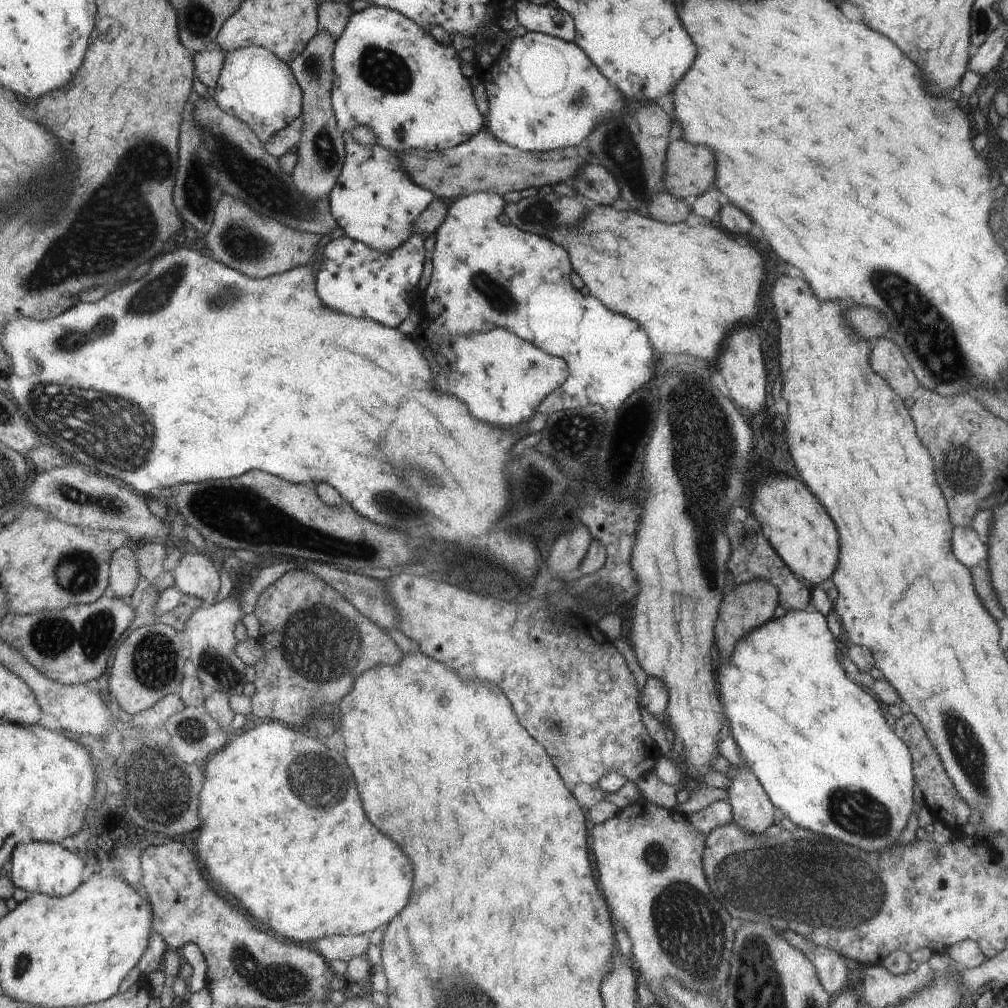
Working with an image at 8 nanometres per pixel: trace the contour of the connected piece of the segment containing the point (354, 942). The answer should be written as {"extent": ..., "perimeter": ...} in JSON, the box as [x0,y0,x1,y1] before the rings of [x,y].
{"extent":[315,935,371,962],"perimeter":[[[334,935],[317,940],[315,944],[320,955],[328,962],[332,960],[348,962],[367,952],[368,945],[371,943],[368,935]]]}

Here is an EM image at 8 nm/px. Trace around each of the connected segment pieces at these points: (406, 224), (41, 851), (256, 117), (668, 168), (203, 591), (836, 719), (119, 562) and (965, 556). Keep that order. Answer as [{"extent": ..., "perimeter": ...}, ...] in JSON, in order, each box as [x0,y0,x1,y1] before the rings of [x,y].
[{"extent":[329,139,435,253],"perimeter":[[[346,139],[345,161],[331,190],[329,207],[346,237],[381,253],[391,253],[413,232],[415,220],[428,208],[435,194],[418,186],[401,170],[399,156],[378,144],[360,145]]]},{"extent":[10,840,87,897],"perimeter":[[[32,840],[18,843],[13,850],[10,880],[15,888],[22,888],[28,895],[42,893],[53,897],[68,896],[82,883],[82,870],[86,868],[87,861],[62,845]]]},{"extent":[212,47,302,144],"perimeter":[[[240,47],[238,50],[226,53],[223,65],[217,80],[216,88],[212,93],[216,104],[230,116],[245,122],[250,130],[264,144],[271,136],[285,129],[293,120],[301,116],[302,91],[296,77],[288,63],[280,60],[264,47]]]},{"extent":[663,139,714,201],"perimeter":[[[682,139],[668,143],[663,174],[666,192],[689,201],[704,194],[714,179],[714,156],[708,148]]]},{"extent":[173,550,220,604],"perimeter":[[[194,550],[183,551],[173,580],[182,595],[188,595],[208,604],[216,603],[220,588],[219,569],[206,555]]]},{"extent":[716,607,918,852],"perimeter":[[[812,607],[803,611],[787,611],[784,616],[770,619],[747,632],[747,635],[741,636],[727,659],[722,660],[722,656],[718,656],[720,661],[718,676],[716,676],[718,690],[720,690],[718,696],[725,710],[725,718],[729,720],[731,734],[736,741],[741,758],[757,776],[758,782],[763,786],[775,808],[780,808],[786,818],[790,818],[800,828],[819,834],[823,838],[855,846],[860,850],[876,852],[901,840],[900,836],[908,818],[918,808],[914,802],[914,790],[912,789],[916,784],[911,754],[904,741],[900,740],[893,728],[886,723],[872,693],[865,692],[862,687],[848,678],[836,656],[838,656],[838,646],[836,646],[835,637],[827,627],[826,616]]]},{"extent":[109,544,140,597],"perimeter":[[[126,544],[112,553],[109,562],[109,585],[117,597],[130,597],[136,592],[140,575],[135,552]]]},{"extent":[951,527,988,569],"perimeter":[[[970,527],[953,528],[951,547],[954,556],[969,569],[980,564],[988,556],[988,547]]]}]

